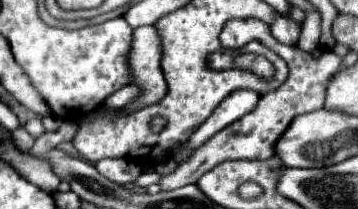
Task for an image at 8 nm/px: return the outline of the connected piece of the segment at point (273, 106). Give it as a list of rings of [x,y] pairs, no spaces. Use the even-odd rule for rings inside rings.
[[[256,18],[230,20],[230,24],[226,24],[222,30],[222,46],[230,48],[232,42],[240,42],[238,36],[244,36],[244,34],[246,34],[246,38],[260,40],[264,46],[268,46],[272,52],[276,52],[280,58],[286,60],[288,70],[290,70],[286,82],[280,84],[272,92],[260,94],[260,100],[252,112],[248,112],[246,116],[228,124],[218,134],[214,134],[208,142],[204,142],[198,150],[194,150],[194,154],[190,154],[190,158],[186,162],[182,162],[176,168],[176,172],[172,172],[170,176],[166,176],[166,180],[160,182],[162,190],[174,190],[178,186],[196,184],[204,172],[208,172],[210,168],[214,168],[216,164],[220,164],[224,160],[268,160],[268,158],[272,158],[274,142],[278,140],[278,136],[288,128],[288,124],[292,122],[294,116],[322,108],[324,84],[332,76],[332,72],[338,72],[342,68],[342,58],[334,50],[330,50],[326,46],[318,46],[314,52],[304,52],[298,46],[282,44],[272,36],[270,24],[256,20]]]

